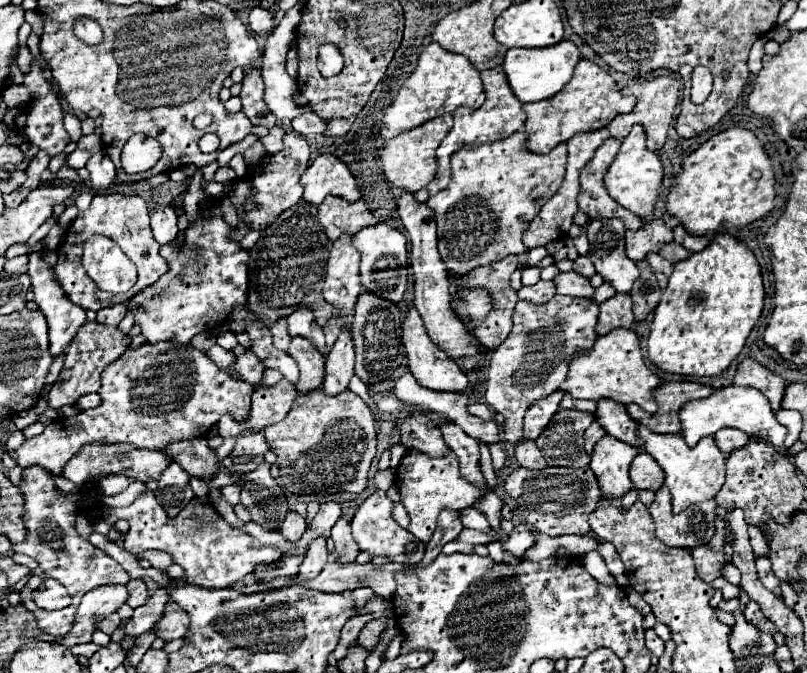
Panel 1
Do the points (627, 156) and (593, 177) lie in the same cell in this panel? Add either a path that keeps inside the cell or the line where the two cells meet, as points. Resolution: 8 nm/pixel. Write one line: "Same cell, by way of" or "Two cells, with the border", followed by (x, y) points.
Two cells, with the border (622, 141), (615, 160), (613, 160), (605, 174), (604, 185), (609, 196), (612, 196), (613, 200), (617, 201), (617, 204), (639, 216), (645, 224)

